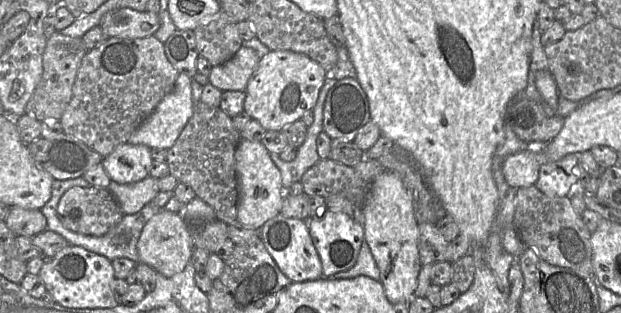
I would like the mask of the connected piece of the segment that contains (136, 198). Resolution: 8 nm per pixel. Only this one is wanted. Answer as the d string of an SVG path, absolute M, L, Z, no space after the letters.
M146 177L131 184L118 184L110 182L108 189L116 199L124 215L132 215L139 212L146 204L160 192L158 179Z

